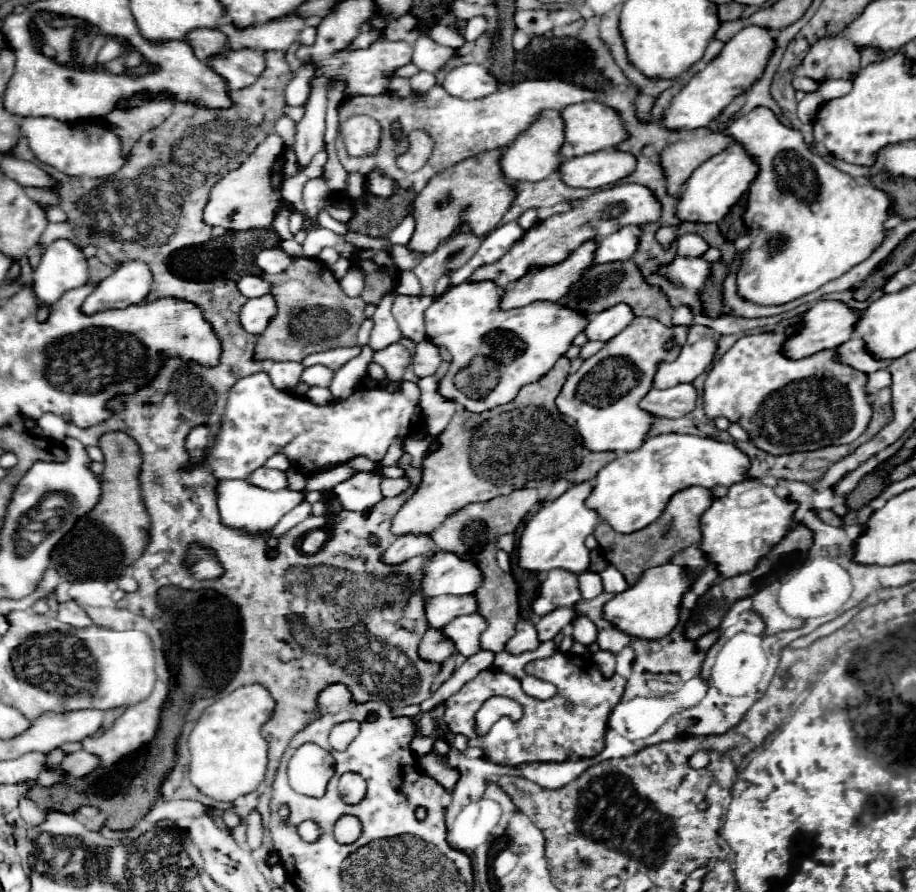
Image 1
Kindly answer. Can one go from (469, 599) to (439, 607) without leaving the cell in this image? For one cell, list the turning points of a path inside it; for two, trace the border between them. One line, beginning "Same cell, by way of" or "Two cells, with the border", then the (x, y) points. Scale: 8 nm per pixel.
Same cell, by way of (454, 606)

